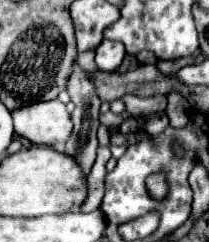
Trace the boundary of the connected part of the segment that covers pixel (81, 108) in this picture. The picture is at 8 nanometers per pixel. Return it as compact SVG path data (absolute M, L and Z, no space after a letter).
M77 64L73 76L69 76L67 92L75 106L73 110L73 132L65 142L65 154L73 156L85 176L91 172L91 166L97 156L97 128L99 128L99 106L101 100L95 92L89 74L83 72Z

